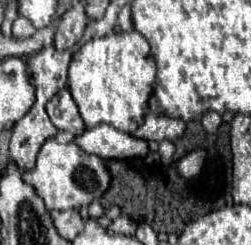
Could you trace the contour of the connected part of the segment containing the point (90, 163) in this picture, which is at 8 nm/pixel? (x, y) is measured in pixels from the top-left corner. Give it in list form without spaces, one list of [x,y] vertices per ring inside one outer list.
[[[49,138],[37,154],[35,168],[23,172],[23,182],[35,188],[37,196],[43,198],[47,210],[79,210],[81,206],[89,206],[93,198],[103,196],[103,192],[109,188],[111,176],[99,156],[81,152],[81,148],[77,148],[73,142],[61,144],[55,138]]]

